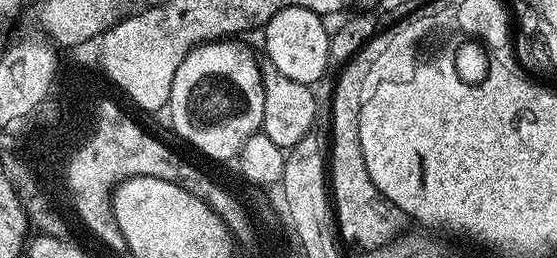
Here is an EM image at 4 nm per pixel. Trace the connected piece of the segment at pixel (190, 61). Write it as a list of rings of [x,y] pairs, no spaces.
[[[226,37],[194,46],[173,77],[171,127],[189,146],[211,159],[234,160],[245,141],[263,130],[263,68],[254,53],[237,42],[241,41]]]

